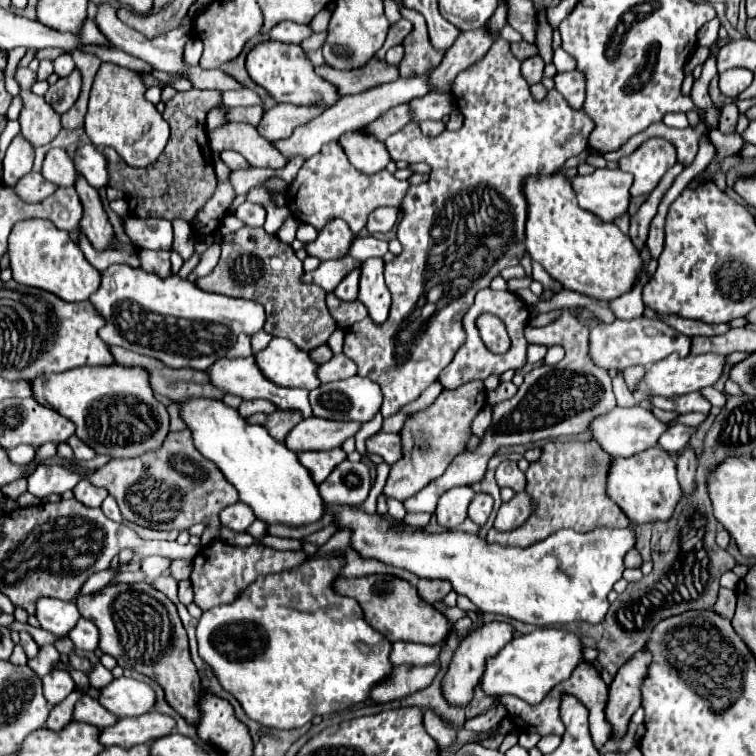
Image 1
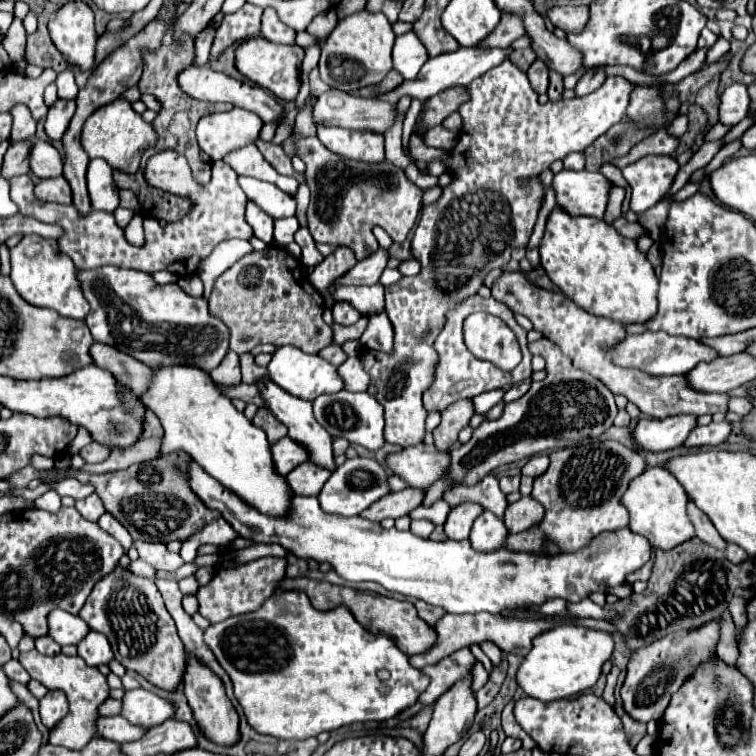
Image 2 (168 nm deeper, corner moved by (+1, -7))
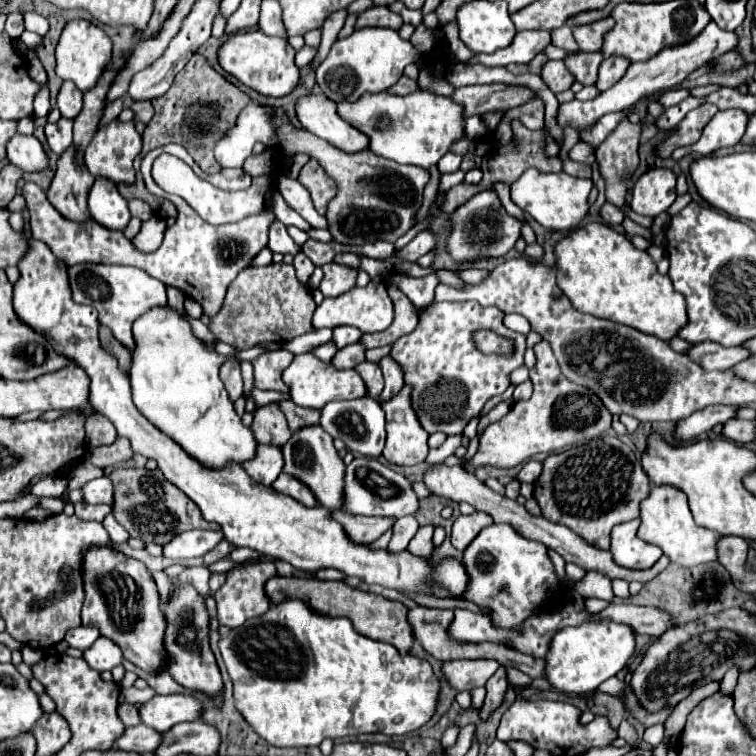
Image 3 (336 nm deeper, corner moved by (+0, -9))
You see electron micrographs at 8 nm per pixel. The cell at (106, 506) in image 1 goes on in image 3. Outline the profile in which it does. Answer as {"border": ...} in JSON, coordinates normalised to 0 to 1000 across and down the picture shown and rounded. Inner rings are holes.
{"border":[[[144,680],[144,683],[136,688],[136,696],[139,696],[139,701],[144,704],[149,720],[160,720],[160,717],[168,717],[168,714],[171,714],[168,701],[149,685],[149,680]]]}

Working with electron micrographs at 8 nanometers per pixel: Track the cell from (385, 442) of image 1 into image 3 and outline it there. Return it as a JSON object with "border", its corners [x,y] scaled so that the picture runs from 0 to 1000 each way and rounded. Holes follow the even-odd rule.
{"border":[[[570,614],[562,627],[560,627],[560,638],[562,643],[570,648],[570,653],[578,653],[578,656],[586,656],[591,661],[599,661],[599,664],[620,664],[628,675],[636,675],[636,677],[644,677],[657,693],[660,690],[668,690],[668,693],[676,693],[692,712],[697,714],[708,714],[708,717],[716,717],[721,720],[724,725],[734,728],[737,733],[745,735],[747,743],[758,743],[774,754],[790,754],[790,757],[798,757],[803,759],[806,765],[821,765],[827,770],[861,770],[882,746],[885,746],[885,738],[882,735],[874,735],[861,751],[856,754],[829,754],[829,751],[821,751],[816,746],[811,746],[806,741],[806,730],[803,728],[792,728],[787,722],[779,722],[776,717],[771,717],[771,712],[766,712],[758,701],[753,701],[750,696],[742,696],[742,693],[734,693],[734,690],[726,690],[724,685],[718,683],[702,683],[694,669],[684,667],[681,661],[673,661],[671,656],[663,656],[663,653],[655,653],[649,646],[644,646],[636,635],[628,632],[628,627],[618,624],[612,616],[591,616],[591,614]]]}

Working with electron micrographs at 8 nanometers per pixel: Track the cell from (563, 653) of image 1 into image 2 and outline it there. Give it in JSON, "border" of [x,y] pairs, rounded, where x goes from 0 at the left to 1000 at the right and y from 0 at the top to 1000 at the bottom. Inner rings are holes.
{"border":[[[746,825],[706,844],[706,857],[696,865],[693,876],[688,878],[683,897],[688,910],[693,910],[698,921],[712,923],[717,929],[754,923],[780,913],[791,902],[796,881],[810,870],[810,862],[810,839],[788,831]]]}

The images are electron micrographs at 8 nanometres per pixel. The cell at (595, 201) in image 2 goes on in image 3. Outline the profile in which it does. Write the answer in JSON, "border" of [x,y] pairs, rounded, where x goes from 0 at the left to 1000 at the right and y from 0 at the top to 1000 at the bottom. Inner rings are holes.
{"border":[[[697,225],[692,233],[676,246],[676,265],[694,280],[700,280],[718,302],[726,304],[755,304],[766,299],[766,294],[779,280],[779,254],[784,249],[784,238],[761,235],[747,228],[718,230],[710,225]]]}

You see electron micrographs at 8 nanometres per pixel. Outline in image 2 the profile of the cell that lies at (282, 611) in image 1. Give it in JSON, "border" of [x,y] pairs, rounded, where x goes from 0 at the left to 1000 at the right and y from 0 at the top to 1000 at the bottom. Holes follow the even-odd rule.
{"border":[[[365,780],[344,807],[280,825],[270,833],[270,849],[307,897],[328,958],[341,971],[370,979],[405,979],[468,955],[511,955],[550,931],[569,902],[511,839],[487,836],[455,802],[434,810],[418,807],[402,783]]]}

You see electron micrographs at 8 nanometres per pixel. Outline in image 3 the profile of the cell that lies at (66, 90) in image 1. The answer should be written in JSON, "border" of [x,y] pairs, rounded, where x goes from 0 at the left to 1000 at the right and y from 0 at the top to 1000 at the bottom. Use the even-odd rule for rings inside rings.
{"border":[[[78,156],[75,161],[60,167],[60,180],[62,180],[65,196],[73,204],[83,204],[83,198],[89,198],[94,193],[94,188],[97,188],[94,172],[97,172],[94,156]]]}

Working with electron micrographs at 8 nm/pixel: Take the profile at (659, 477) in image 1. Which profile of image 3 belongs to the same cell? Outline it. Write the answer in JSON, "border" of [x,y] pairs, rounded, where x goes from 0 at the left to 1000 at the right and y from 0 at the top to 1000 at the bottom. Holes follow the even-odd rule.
{"border":[[[861,643],[858,656],[848,664],[848,696],[843,709],[851,717],[866,720],[877,728],[877,733],[898,746],[898,749],[922,749],[930,743],[940,743],[948,741],[948,730],[946,730],[946,720],[954,712],[954,706],[946,706],[930,696],[922,696],[917,688],[917,680],[909,669],[909,653],[903,653],[903,648],[893,646],[893,643]]]}

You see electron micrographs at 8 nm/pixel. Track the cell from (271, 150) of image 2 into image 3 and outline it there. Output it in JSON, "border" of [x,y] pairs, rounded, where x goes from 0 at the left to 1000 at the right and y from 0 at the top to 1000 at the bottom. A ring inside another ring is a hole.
{"border":[[[409,212],[398,222],[396,241],[409,251],[411,265],[417,270],[417,278],[422,283],[427,283],[427,278],[433,275],[433,267],[438,265],[438,259],[443,259],[443,243],[433,235],[427,222],[417,212]]]}

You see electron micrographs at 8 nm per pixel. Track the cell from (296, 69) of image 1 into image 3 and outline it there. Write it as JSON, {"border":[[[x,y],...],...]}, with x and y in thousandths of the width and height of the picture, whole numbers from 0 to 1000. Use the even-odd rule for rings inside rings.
{"border":[[[332,40],[311,45],[311,50],[298,50],[290,63],[290,85],[298,95],[308,98],[319,111],[340,119],[351,127],[380,127],[396,111],[396,90],[390,85],[390,66],[377,50],[351,48],[345,40]]]}

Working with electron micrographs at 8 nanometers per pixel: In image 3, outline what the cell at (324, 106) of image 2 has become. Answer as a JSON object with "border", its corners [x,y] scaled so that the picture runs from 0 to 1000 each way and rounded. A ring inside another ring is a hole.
{"border":[[[562,119],[538,127],[520,127],[512,122],[480,124],[472,135],[448,135],[446,151],[488,180],[488,198],[499,206],[557,222],[578,217],[578,212],[591,201],[591,193],[612,180],[612,143],[591,127],[578,127]]]}

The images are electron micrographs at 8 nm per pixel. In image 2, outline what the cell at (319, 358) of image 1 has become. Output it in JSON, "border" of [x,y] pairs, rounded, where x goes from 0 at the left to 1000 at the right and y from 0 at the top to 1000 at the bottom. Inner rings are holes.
{"border":[[[437,455],[437,458],[426,460],[426,463],[421,466],[421,471],[426,471],[426,474],[429,474],[429,476],[434,476],[434,479],[439,479],[442,484],[452,481],[452,479],[460,474],[460,471],[455,468],[452,458],[447,458],[447,455]]]}

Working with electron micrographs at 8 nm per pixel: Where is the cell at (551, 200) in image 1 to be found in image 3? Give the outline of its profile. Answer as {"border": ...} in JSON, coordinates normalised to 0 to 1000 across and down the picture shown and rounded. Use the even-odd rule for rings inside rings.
{"border":[[[795,294],[774,296],[771,302],[761,302],[750,307],[750,312],[734,323],[734,341],[737,341],[734,354],[739,360],[737,378],[758,399],[761,410],[771,415],[782,415],[782,418],[800,421],[800,423],[813,423],[819,429],[829,429],[835,434],[843,434],[874,450],[885,450],[888,444],[893,444],[898,431],[909,426],[906,394],[890,384],[885,365],[872,362],[861,339],[856,333],[843,331],[827,310],[819,310]]]}

